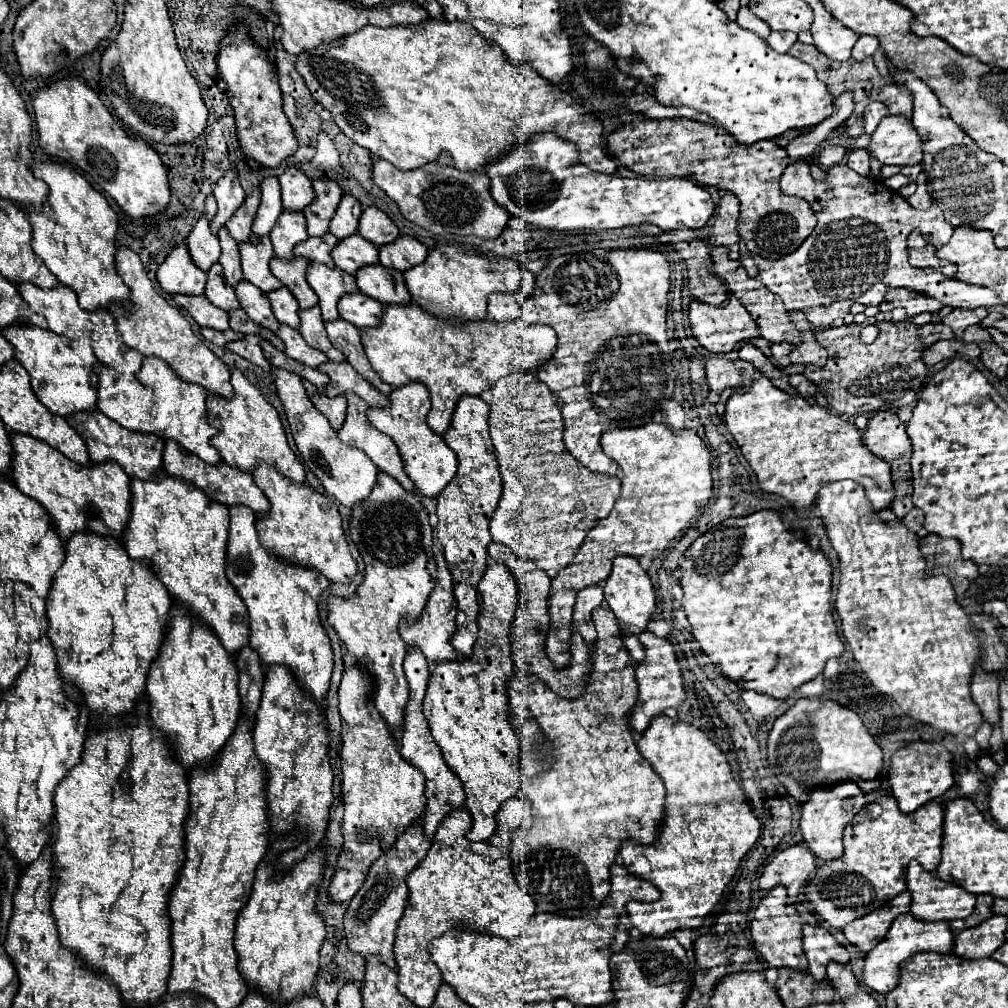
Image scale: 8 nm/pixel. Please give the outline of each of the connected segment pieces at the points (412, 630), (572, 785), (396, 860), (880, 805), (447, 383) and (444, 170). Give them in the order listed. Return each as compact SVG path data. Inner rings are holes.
M438 541L434 543L434 559L436 559L436 565L438 565L438 577L436 577L436 587L434 587L434 591L432 591L432 595L428 599L426 611L422 613L422 617L414 625L402 623L400 637L402 637L402 641L408 647L420 649L424 653L424 657L430 659L432 663L456 661L458 659L458 651L452 645L452 637L456 633L456 621L454 621L456 619L456 599L454 599L454 593L452 593L452 575L448 571L448 565L446 565L446 559L444 559L444 551L442 551Z
M598 607L592 613L592 619L596 623L598 635L596 649L592 653L594 667L590 675L590 689L584 693L584 697L572 701L562 699L554 691L550 691L538 677L528 673L518 673L508 681L512 713L518 717L518 721L522 721L524 717L536 717L544 735L554 743L556 757L556 763L548 773L528 781L524 787L528 799L532 801L534 825L528 833L524 833L522 841L514 841L514 847L510 851L512 873L516 875L518 885L532 895L538 913L552 913L562 917L584 917L598 911L610 891L610 867L614 865L622 843L654 843L660 835L658 827L664 819L664 783L654 773L650 763L640 755L628 723L632 699L638 697L638 683L634 667L622 665L622 661L626 659L626 647L620 639L618 621L614 613L606 607Z
M422 819L410 827L410 831L402 833L394 847L386 851L372 867L370 873L360 887L360 891L354 895L354 899L348 905L348 911L344 915L344 935L348 941L348 949L354 951L360 957L376 955L384 965L390 969L396 969L394 961L394 933L396 925L404 913L404 907L408 903L408 887L406 877L416 869L416 865L426 857L430 849L430 843L426 843L426 835L422 835ZM398 855L408 855L406 859L400 859Z
M882 795L878 799L874 799L872 803L866 803L850 821L850 825L846 825L844 831L844 855L838 861L828 861L824 863L814 877L810 879L808 887L806 887L806 899L810 903L816 905L816 911L820 913L820 917L824 917L824 921L830 921L832 927L842 929L846 923L854 921L856 915L834 915L834 907L836 909L864 909L864 913L878 909L882 903L894 899L898 893L902 893L906 889L906 867L912 859L918 859L918 863L926 869L926 871L936 871L936 867L940 865L940 847L942 847L942 825L944 825L944 807L936 801L930 801L926 805L922 805L918 811L912 813L902 813L898 809L898 801L892 795Z
M416 303L410 305L390 305L386 307L382 315L382 323L372 329L362 329L362 343L364 351L372 363L372 369L394 389L408 385L408 383L424 383L430 391L432 409L430 409L430 427L434 433L444 435L452 423L452 415L456 409L456 403L464 395L482 395L484 391L490 391L493 384L516 371L528 371L536 365L548 363L556 351L558 337L556 331L548 325L524 325L520 319L514 319L510 323L470 323L470 327L450 327L450 323L430 315L428 311L422 311Z
M442 151L436 161L412 171L402 171L392 163L378 159L372 165L372 179L398 205L408 221L436 235L456 233L496 239L510 217L508 211L498 207L492 199L488 175L482 171L458 171L446 151Z

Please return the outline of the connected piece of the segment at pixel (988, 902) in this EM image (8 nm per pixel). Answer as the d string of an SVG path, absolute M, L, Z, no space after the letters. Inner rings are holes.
M978 895L978 903L974 907L974 915L970 915L966 919L966 927L974 927L986 919L990 919L994 913L992 913L992 897L990 895Z

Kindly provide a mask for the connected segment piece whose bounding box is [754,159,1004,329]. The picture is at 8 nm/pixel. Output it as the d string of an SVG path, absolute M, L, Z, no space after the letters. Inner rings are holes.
M798 159L798 161L790 163L784 169L780 187L786 195L804 197L810 203L814 215L818 217L818 225L814 227L814 231L806 237L806 241L796 251L792 251L790 255L786 255L782 259L764 259L760 255L754 255L754 261L756 261L756 267L758 267L758 279L764 283L766 289L776 293L784 301L786 311L796 311L796 309L804 311L806 319L812 323L814 329L826 329L826 327L832 327L834 319L844 317L850 311L852 303L880 305L884 295L892 287L908 287L912 291L930 295L930 297L942 301L948 307L976 309L976 307L1004 305L1002 299L996 295L996 291L992 291L990 287L964 283L964 281L958 281L954 277L944 277L936 269L930 269L930 267L918 269L918 267L912 267L908 263L906 237L912 229L934 227L934 231L941 231L941 233L924 233L922 235L926 239L926 243L930 243L934 247L942 247L952 237L954 227L944 219L944 213L938 205L932 205L926 211L914 209L902 195L888 189L882 181L872 179L872 177L862 177L847 165L830 167L826 181L818 183L810 175L810 165L810 161L806 161L806 159Z

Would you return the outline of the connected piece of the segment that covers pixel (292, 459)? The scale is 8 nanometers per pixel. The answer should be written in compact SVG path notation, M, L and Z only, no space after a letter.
M232 371L232 387L234 387L234 399L222 399L212 397L208 399L208 423L210 427L218 429L218 433L212 437L212 445L220 451L222 461L226 461L230 467L238 467L240 471L254 471L260 463L274 465L276 471L280 471L284 477L288 477L292 483L302 485L306 481L306 471L302 463L296 459L294 451L288 447L286 433L282 427L282 421L278 417L278 411L262 397L262 393L242 375L242 371Z

